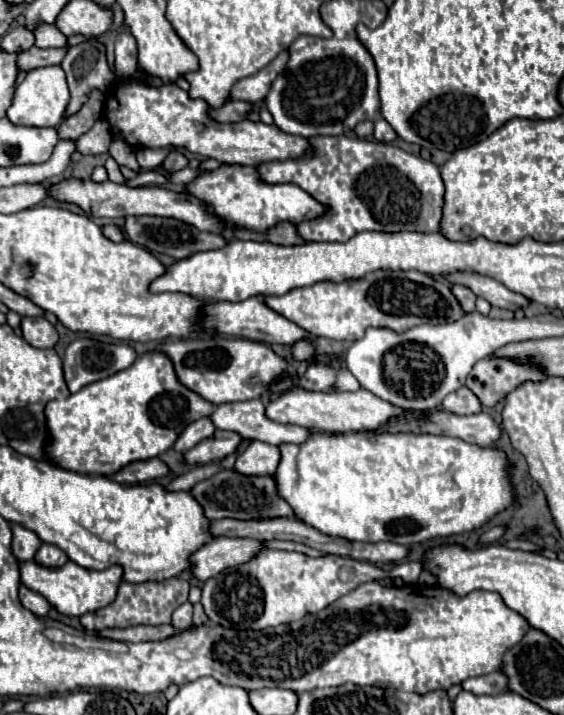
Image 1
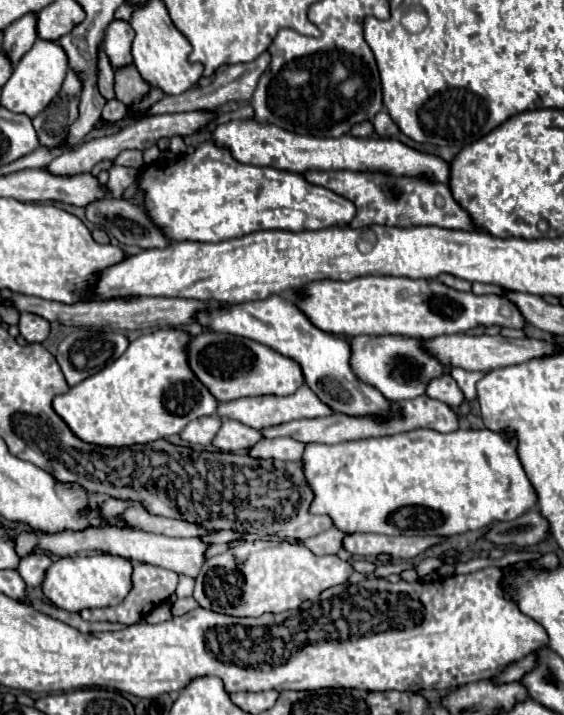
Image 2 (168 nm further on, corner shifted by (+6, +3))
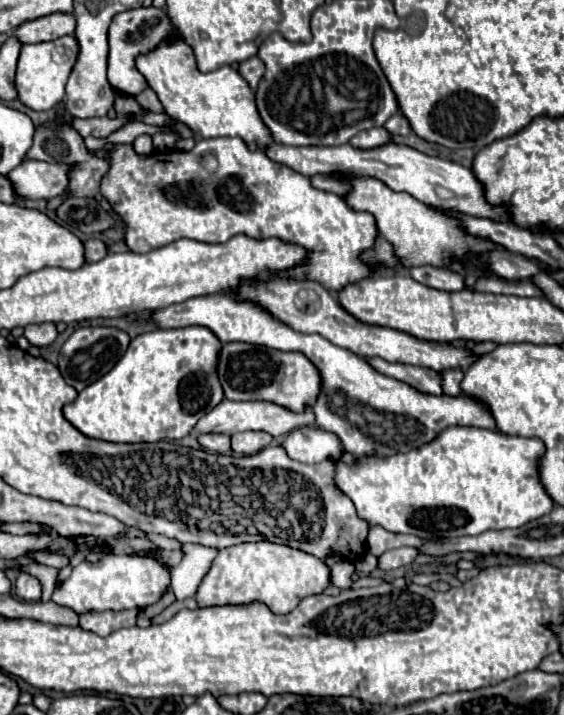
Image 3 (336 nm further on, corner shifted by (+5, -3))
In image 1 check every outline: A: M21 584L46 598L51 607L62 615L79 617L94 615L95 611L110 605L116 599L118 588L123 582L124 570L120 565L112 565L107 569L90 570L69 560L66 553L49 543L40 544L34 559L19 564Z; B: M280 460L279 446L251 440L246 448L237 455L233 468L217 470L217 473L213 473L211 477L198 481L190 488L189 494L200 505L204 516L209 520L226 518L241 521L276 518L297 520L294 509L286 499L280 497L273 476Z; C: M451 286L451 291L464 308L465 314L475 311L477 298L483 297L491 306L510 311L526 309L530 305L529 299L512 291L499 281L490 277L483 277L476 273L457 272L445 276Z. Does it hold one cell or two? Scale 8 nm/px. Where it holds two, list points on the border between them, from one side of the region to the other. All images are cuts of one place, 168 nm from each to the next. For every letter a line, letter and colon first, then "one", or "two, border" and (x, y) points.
A: two, border (32, 560), (45, 567), (60, 566), (68, 560)
B: two, border (233, 468), (242, 473), (252, 475), (272, 474)
C: two, border (450, 285), (455, 283), (464, 284), (477, 297)

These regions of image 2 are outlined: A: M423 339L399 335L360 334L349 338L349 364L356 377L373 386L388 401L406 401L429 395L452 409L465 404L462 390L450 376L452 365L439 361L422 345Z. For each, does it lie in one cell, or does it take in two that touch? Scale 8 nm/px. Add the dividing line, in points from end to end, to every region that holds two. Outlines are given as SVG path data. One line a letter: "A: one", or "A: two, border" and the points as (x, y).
A: two, border (448, 374), (446, 373), (435, 378), (425, 388), (425, 394)

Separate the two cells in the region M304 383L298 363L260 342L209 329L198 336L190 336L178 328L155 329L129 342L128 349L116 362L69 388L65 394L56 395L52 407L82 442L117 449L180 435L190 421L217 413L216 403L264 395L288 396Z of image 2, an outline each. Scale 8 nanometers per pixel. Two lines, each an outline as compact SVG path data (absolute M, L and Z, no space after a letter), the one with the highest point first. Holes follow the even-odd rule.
M178 328L143 332L139 338L129 342L128 349L116 362L69 388L65 394L56 395L52 402L54 412L82 442L105 448L132 447L167 439L173 434L180 435L190 421L217 413L214 396L188 366L185 346L190 338L186 331Z
M205 329L198 336L191 336L185 353L190 370L214 396L216 403L264 395L288 396L305 383L302 369L294 360L260 342L234 334Z

